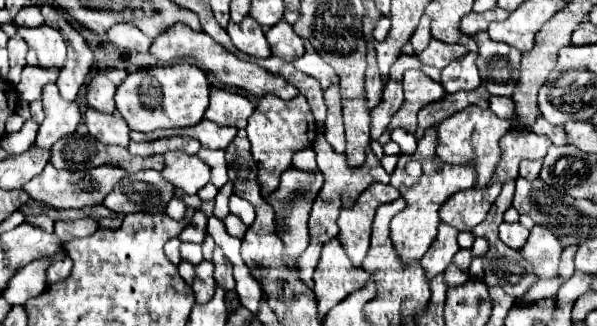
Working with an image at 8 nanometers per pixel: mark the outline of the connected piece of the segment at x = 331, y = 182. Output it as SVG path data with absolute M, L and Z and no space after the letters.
M318 136L316 142L314 142L314 152L316 152L316 162L318 162L318 168L320 172L324 174L324 186L322 190L318 192L316 200L314 200L314 206L312 206L312 214L310 214L310 220L308 220L308 228L310 228L310 244L308 248L304 250L304 254L298 258L298 266L300 266L300 280L306 284L306 286L314 286L312 282L312 272L318 264L318 258L320 258L320 252L314 252L314 242L326 242L330 238L334 238L338 234L338 226L336 226L336 220L338 220L338 212L342 206L352 206L352 202L358 198L358 194L362 190L366 190L372 182L382 182L382 184L388 184L390 182L390 174L386 174L386 170L382 168L380 160L372 154L372 150L368 148L366 152L366 162L364 166L352 168L347 165L345 154L336 154L331 146L328 146L326 138L324 136Z

